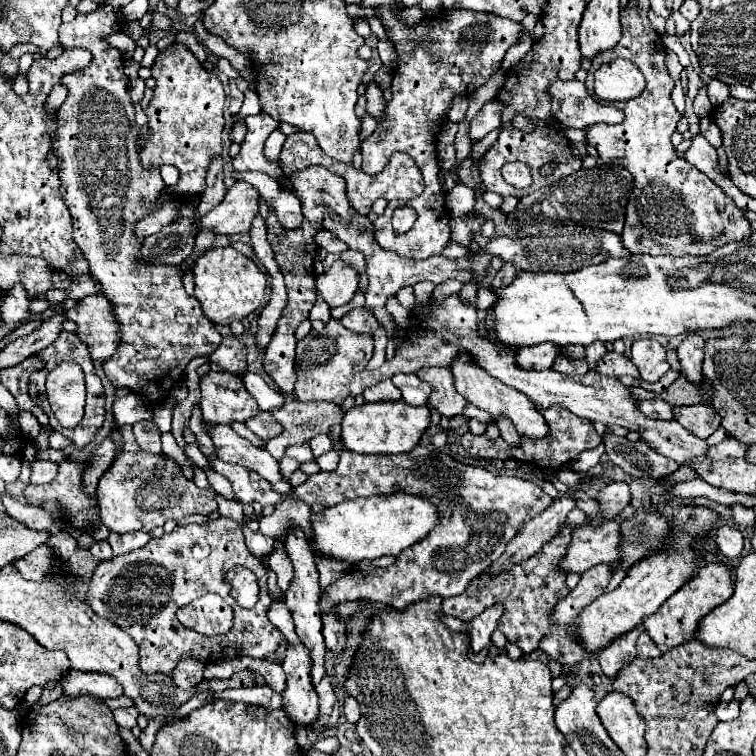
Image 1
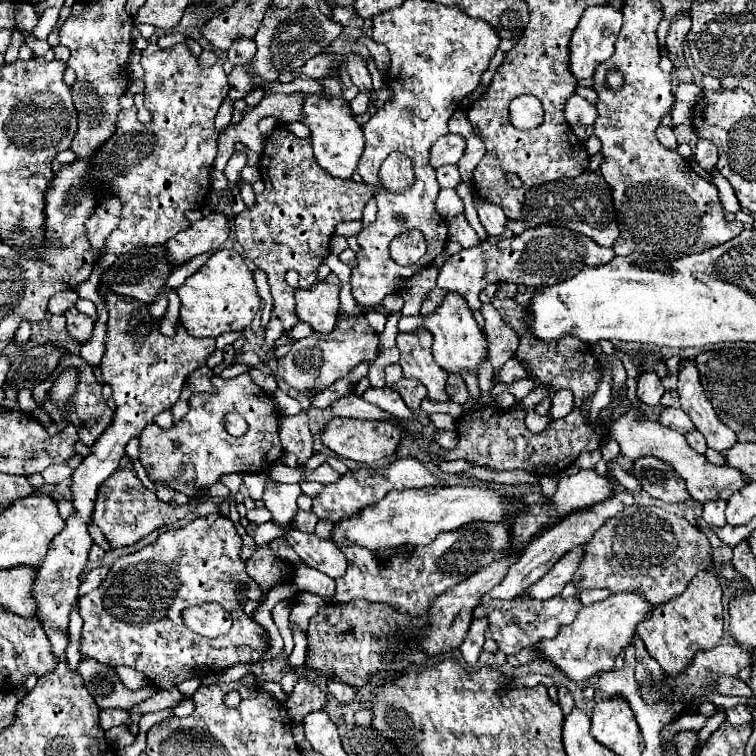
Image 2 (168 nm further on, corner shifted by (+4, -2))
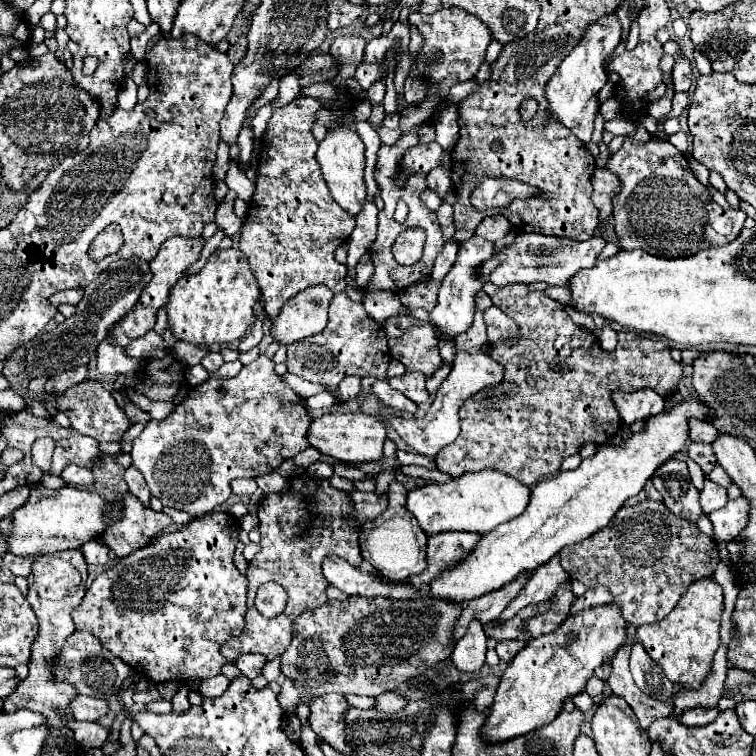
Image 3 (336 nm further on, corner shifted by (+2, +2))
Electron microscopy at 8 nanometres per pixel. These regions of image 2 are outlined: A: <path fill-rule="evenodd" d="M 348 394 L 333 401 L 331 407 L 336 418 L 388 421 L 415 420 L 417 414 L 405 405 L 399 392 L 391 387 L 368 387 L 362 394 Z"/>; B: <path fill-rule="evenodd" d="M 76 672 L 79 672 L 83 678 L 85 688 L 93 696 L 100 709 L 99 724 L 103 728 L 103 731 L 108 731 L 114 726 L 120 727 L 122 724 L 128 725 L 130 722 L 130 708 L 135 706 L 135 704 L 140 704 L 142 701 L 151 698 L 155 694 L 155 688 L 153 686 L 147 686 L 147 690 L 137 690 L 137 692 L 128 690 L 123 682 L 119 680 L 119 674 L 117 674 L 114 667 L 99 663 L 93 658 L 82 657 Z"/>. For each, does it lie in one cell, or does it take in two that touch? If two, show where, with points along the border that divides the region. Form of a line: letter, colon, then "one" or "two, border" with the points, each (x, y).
A: two, border (362, 396), (368, 402), (387, 411), (393, 418)
B: two, border (100, 709), (119, 708), (129, 711)

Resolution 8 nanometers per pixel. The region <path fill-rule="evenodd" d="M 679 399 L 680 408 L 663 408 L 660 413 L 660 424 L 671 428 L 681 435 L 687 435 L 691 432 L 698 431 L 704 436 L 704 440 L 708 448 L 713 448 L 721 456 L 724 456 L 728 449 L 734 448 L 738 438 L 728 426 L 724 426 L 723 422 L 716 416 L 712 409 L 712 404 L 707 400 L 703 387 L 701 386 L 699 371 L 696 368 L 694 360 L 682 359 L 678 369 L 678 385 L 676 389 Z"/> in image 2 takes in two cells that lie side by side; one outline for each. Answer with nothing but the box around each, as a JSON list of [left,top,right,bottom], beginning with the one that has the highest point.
[[676,359,738,456],[660,408,697,435]]

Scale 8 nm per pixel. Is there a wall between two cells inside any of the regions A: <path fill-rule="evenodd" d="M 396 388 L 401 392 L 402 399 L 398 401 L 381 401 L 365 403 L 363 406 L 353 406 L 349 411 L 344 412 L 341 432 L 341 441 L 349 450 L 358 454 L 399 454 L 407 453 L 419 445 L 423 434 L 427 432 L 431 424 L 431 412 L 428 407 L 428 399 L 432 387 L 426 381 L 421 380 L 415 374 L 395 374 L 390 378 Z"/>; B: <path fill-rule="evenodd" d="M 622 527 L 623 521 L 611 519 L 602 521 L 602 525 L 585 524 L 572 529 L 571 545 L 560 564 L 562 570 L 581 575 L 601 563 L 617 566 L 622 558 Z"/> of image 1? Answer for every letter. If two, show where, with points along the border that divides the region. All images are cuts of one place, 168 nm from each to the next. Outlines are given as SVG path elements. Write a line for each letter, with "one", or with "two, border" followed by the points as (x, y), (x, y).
A: two, border (401, 399), (413, 406), (427, 405)
B: one

